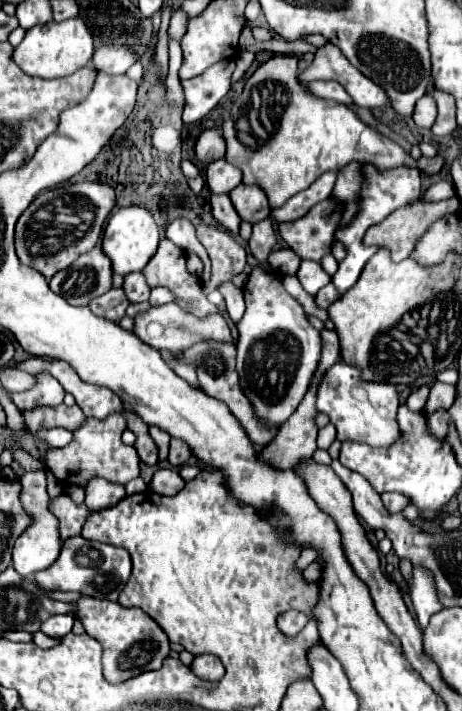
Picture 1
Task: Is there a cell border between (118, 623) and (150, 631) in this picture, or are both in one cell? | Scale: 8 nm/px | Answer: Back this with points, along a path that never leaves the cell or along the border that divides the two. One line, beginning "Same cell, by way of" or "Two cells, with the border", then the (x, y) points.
Same cell, by way of (147, 627)

